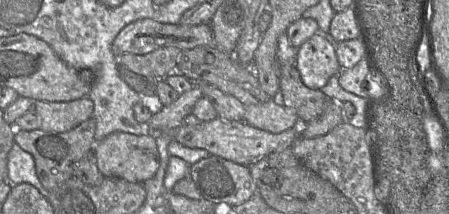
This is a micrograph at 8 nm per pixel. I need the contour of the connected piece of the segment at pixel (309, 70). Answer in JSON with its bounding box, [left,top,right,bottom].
[295,33,341,90]

